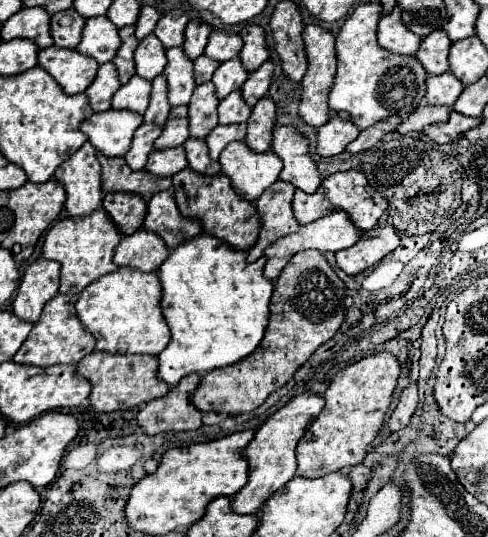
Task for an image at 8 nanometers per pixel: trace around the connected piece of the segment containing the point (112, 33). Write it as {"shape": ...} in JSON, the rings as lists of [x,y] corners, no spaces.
{"shape":[[[96,16],[86,20],[82,30],[82,40],[76,50],[84,56],[94,58],[98,64],[106,64],[114,58],[120,48],[118,28],[108,22],[106,16]]]}

